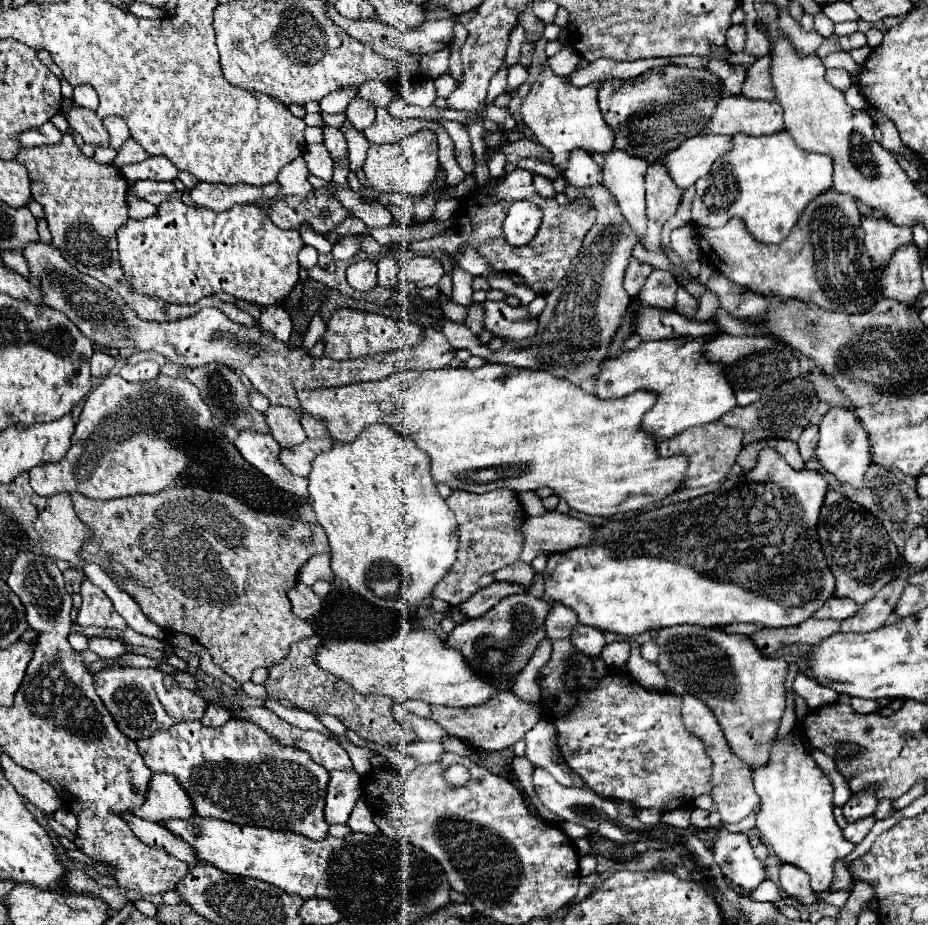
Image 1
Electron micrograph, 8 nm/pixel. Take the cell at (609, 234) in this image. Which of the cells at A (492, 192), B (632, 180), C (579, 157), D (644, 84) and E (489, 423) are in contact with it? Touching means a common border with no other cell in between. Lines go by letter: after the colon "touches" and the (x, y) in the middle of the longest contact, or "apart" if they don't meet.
A: touches (581, 242)
B: touches (621, 212)
C: touches (585, 186)
D: apart
E: touches (535, 369)

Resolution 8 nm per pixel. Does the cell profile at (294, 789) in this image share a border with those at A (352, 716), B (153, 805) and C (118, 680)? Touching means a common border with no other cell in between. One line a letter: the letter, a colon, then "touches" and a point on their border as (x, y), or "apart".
A: apart
B: touches (182, 786)
C: touches (167, 728)

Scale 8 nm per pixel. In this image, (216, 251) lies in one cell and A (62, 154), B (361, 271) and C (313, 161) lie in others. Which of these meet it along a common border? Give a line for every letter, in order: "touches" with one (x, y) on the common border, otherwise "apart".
A: touches (142, 293)
B: apart
C: apart

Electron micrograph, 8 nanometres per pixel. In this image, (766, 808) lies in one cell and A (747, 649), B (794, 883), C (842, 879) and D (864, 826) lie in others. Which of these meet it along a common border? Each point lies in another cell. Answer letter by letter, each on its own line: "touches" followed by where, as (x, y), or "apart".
A: touches (768, 755)
B: touches (803, 871)
C: touches (832, 871)
D: touches (845, 838)

